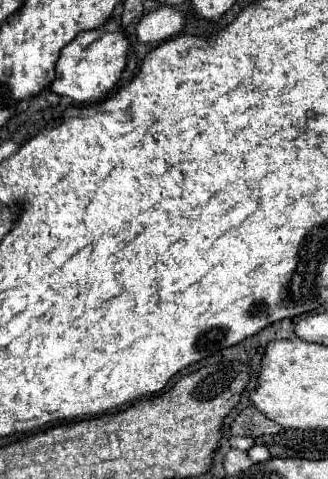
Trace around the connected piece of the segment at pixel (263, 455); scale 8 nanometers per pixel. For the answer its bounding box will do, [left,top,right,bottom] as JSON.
[248,445,272,463]

